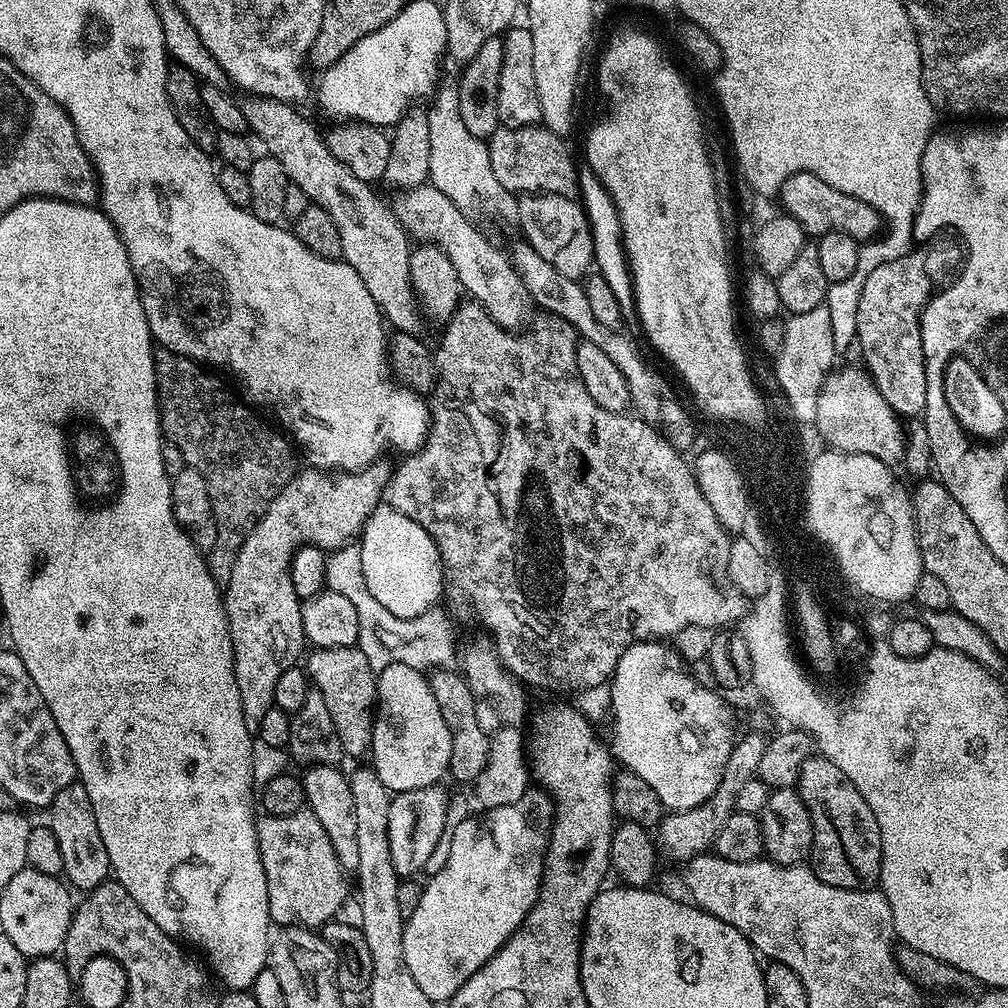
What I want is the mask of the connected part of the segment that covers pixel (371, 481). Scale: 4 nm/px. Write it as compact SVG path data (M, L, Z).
M384 462L369 464L355 472L321 470L311 466L305 469L305 472L297 471L293 475L274 498L274 502L270 502L266 514L254 526L254 530L250 530L246 542L242 542L242 550L238 550L230 582L222 588L224 613L228 619L232 643L234 674L238 682L238 694L242 698L242 718L249 730L257 728L266 715L266 710L274 707L274 685L278 683L278 678L282 678L286 670L297 667L299 660L296 659L300 655L301 659L306 652L302 628L302 599L294 592L291 582L292 556L296 549L306 544L323 550L335 550L345 547L351 536L359 537L370 514L382 502L390 479L390 468Z

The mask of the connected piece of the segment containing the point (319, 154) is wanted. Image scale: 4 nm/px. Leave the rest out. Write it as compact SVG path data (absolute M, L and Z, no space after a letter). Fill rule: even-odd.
M263 98L245 101L242 104L244 117L249 129L256 131L255 139L264 143L263 151L267 155L282 162L289 183L298 186L309 203L326 210L333 219L341 239L341 259L357 271L385 321L395 331L415 333L422 321L422 310L409 274L412 242L395 213L378 198L371 183L355 177L346 165L334 158L322 132L320 136L319 130L299 112L299 107Z

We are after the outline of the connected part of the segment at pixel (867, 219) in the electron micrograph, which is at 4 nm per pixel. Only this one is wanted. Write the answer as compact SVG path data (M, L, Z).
M799 172L780 188L778 200L784 203L783 211L793 216L809 237L819 238L828 232L845 232L850 238L867 242L879 237L882 232L882 217L866 202L854 198L850 194L842 194L842 190L834 190L830 182L822 182L809 172Z

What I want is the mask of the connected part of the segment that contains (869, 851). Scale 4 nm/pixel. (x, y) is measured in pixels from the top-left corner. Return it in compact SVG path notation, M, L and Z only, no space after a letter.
M813 754L802 762L795 789L810 814L812 851L810 867L822 882L839 888L872 890L880 883L882 846L874 810L866 806L866 798L858 794L858 786L825 756Z

